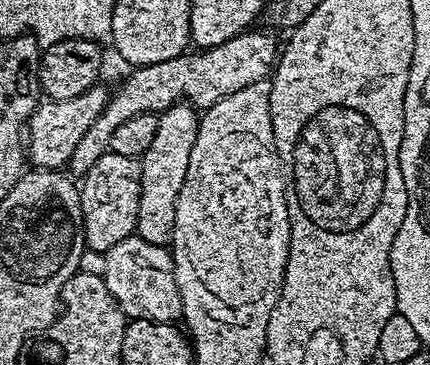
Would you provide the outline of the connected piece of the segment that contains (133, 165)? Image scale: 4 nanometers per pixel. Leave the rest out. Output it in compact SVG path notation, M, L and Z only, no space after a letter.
M106 151L95 162L95 166L91 166L91 170L86 172L79 184L79 191L81 194L81 218L83 234L85 235L85 246L90 253L97 252L97 254L104 254L107 250L111 250L111 246L115 246L115 242L123 242L123 238L134 235L137 230L137 214L139 208L139 190L141 189L141 162L138 157L124 156L123 154L115 154L114 152Z

